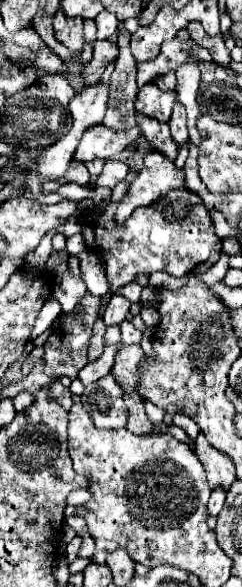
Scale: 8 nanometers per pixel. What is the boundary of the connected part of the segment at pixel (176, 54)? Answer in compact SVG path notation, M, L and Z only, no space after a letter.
M174 37L170 41L164 41L164 45L160 49L160 55L156 59L138 63L136 83L138 83L138 87L144 87L148 83L154 83L156 77L162 77L170 71L178 71L184 63L192 63L192 61L214 63L208 49L200 47L192 39L190 41L180 41L180 39Z

